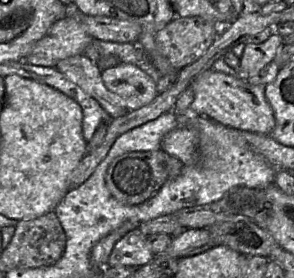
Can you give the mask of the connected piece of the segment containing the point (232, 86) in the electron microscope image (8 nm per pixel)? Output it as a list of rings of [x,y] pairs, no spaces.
[[[212,69],[199,74],[190,84],[194,99],[188,112],[206,117],[225,127],[270,135],[275,127],[275,116],[265,96],[265,85],[251,85],[247,79],[239,79]]]

